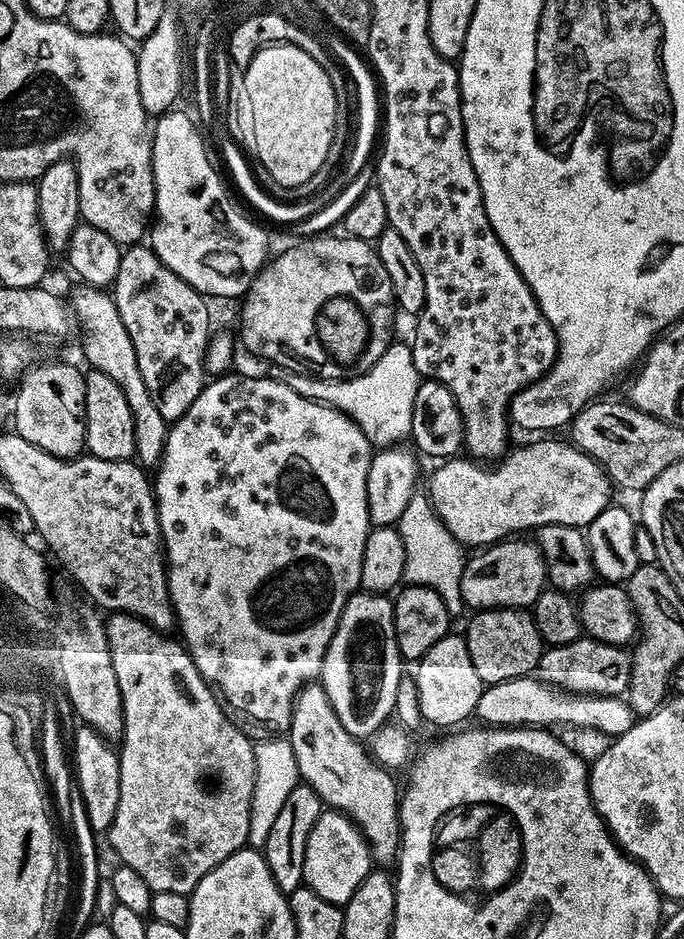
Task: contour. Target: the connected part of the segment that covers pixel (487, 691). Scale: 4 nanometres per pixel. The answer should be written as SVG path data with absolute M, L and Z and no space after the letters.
M534 676L508 679L485 687L474 714L481 723L491 727L578 726L614 738L625 733L636 721L635 713L623 697L567 693Z

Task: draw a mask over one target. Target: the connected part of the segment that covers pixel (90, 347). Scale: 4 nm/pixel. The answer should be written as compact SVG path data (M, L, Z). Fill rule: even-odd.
M79 287L70 295L70 307L78 325L78 336L80 332L84 339L84 356L89 364L87 367L108 375L121 388L122 394L126 394L130 414L134 414L135 459L144 466L159 465L170 424L162 418L162 414L158 414L158 406L154 406L154 398L150 398L150 390L146 390L146 382L142 382L142 373L138 370L138 354L134 354L134 342L130 342L126 326L122 326L118 306L103 288Z

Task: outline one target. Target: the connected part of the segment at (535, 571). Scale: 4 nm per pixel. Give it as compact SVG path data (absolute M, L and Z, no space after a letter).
M509 538L499 544L489 544L483 550L477 551L476 556L467 561L462 574L462 598L465 605L472 610L486 608L522 608L527 609L540 597L546 587L546 565L544 553L528 538Z

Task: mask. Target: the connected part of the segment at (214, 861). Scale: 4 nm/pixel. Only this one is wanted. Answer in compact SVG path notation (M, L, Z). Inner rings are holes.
M113 612L107 617L104 633L108 639L110 646L110 658L114 662L114 678L118 678L118 690L122 694L122 710L124 711L124 739L119 741L118 755L120 757L120 789L118 790L118 810L114 814L114 822L108 827L106 839L110 847L116 851L117 861L120 864L130 866L130 870L142 874L142 879L146 881L146 886L150 886L153 892L169 892L170 894L182 894L188 896L198 886L198 882L202 882L202 878L206 878L206 874L210 874L214 870L214 866L218 866L222 862L226 862L226 858L230 858L230 854L234 854L239 848L248 844L248 831L250 830L250 810L252 809L252 799L254 798L254 750L256 749L254 741L249 736L242 734L242 730L238 730L238 726L234 726L234 722L226 714L226 708L218 699L211 686L202 678L202 674L198 674L198 666L194 666L192 655L188 653L187 648L179 639L171 640L171 635L162 633L157 628L152 628L144 620L140 620L136 616L131 616L125 612Z

